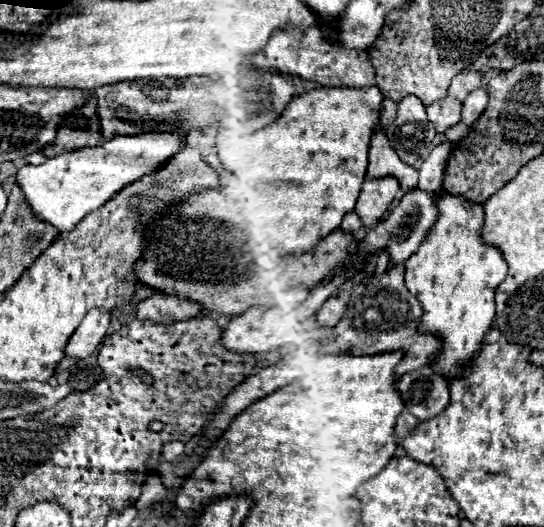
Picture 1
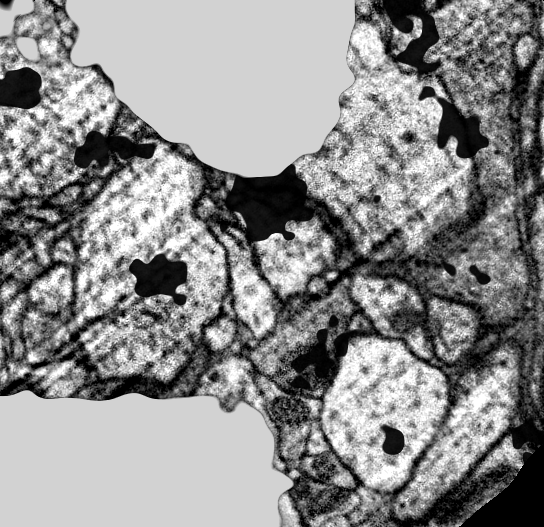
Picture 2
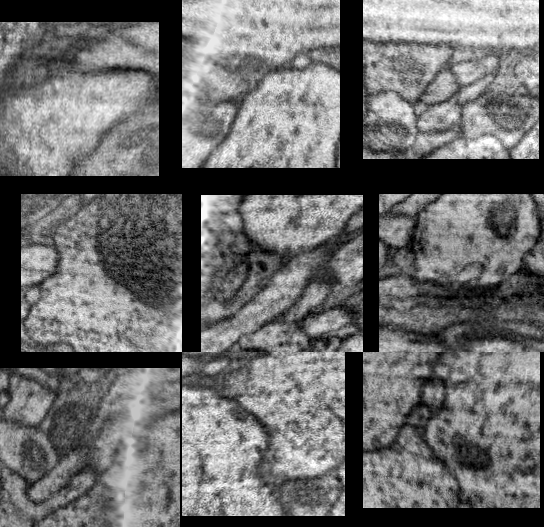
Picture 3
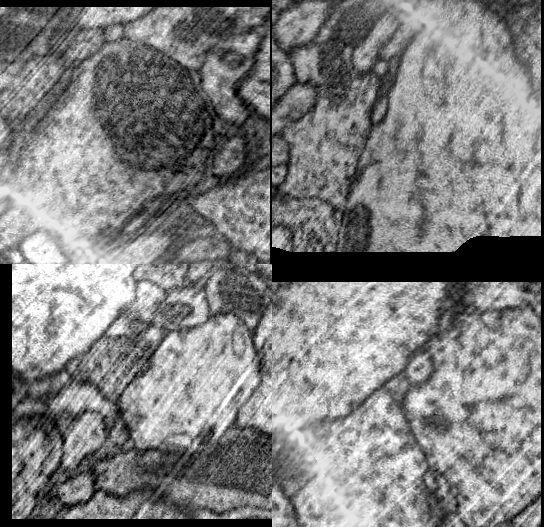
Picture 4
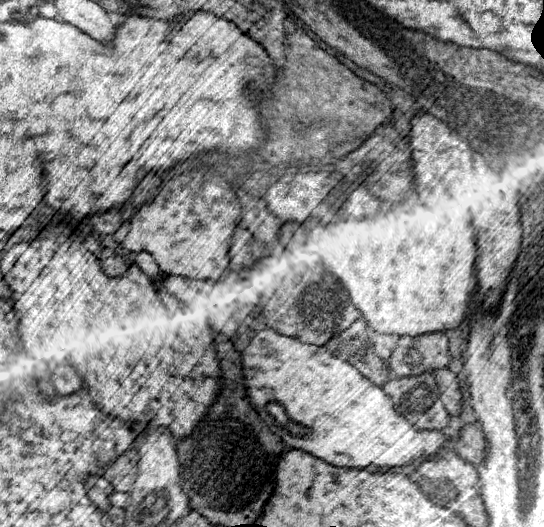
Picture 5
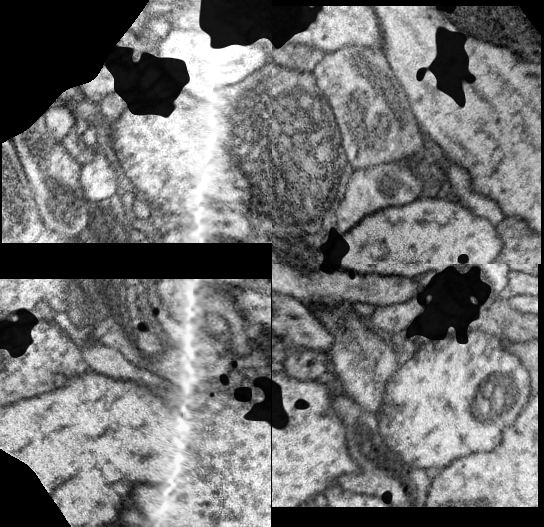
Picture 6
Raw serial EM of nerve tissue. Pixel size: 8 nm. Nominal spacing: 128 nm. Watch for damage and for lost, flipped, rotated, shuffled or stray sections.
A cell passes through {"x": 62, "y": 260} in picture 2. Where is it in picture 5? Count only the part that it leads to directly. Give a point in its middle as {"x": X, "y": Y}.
{"x": 65, "y": 380}

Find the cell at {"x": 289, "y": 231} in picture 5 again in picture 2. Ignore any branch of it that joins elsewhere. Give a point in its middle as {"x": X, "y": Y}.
{"x": 357, "y": 324}

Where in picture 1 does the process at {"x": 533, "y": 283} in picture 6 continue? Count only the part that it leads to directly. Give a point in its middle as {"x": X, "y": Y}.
{"x": 444, "y": 113}

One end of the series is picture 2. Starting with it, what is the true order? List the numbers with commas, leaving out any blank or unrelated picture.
2, 5, 4, 3, 6, 1

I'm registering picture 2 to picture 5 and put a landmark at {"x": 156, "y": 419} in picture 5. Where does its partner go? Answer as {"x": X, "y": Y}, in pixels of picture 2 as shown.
{"x": 108, "y": 333}

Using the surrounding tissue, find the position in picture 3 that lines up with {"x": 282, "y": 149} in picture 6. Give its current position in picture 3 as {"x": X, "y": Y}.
{"x": 143, "y": 251}

